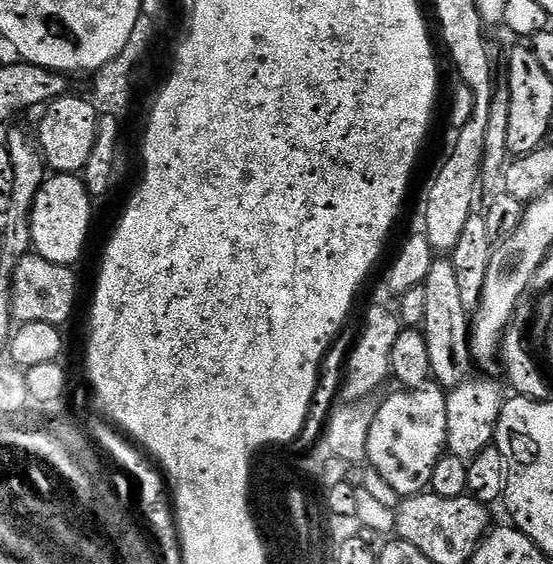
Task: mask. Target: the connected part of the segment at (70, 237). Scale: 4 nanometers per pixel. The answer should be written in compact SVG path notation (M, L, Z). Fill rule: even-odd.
M56 173L45 178L32 206L32 245L35 254L63 267L76 265L88 243L88 230L92 227L92 206L94 200L79 174Z

